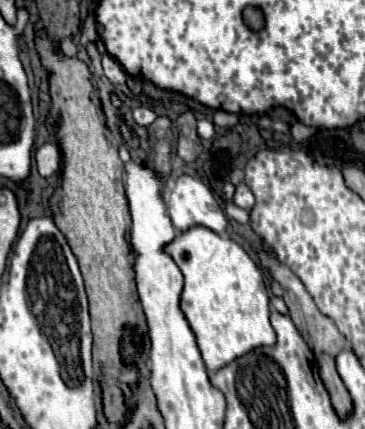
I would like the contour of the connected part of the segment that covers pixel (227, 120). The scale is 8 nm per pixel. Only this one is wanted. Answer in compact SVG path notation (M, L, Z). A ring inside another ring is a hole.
M215 111L215 119L213 119L215 126L229 128L235 126L235 123L237 123L237 121L239 121L239 117L237 117L237 115L233 115L233 113Z

